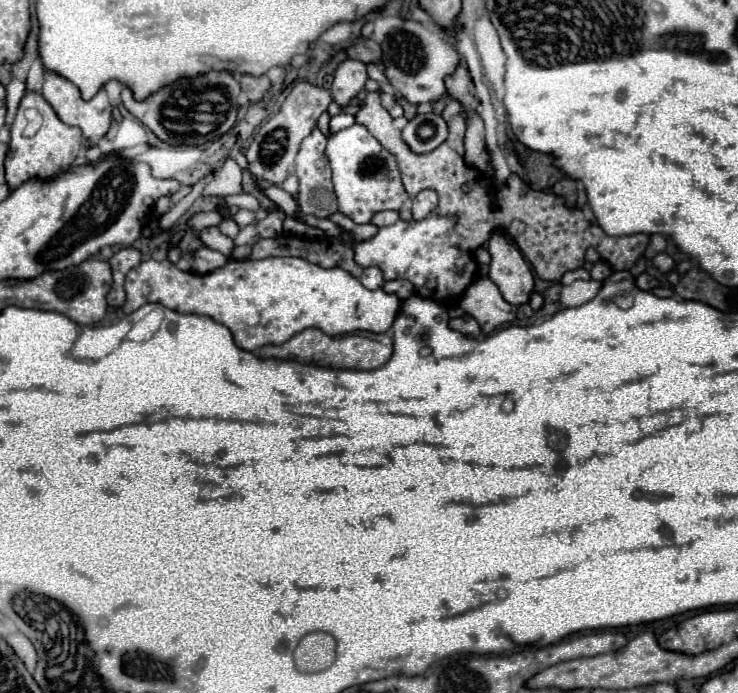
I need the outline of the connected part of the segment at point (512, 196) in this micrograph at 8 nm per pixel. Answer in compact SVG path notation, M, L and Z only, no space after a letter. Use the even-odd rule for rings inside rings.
M368 93L364 107L354 115L356 123L364 125L384 149L388 149L400 167L402 183L408 193L418 193L424 189L434 189L438 193L438 215L454 215L456 225L450 231L452 245L462 251L476 251L484 245L494 227L508 229L510 221L520 219L526 225L526 231L514 241L532 263L536 275L544 281L560 281L566 271L580 269L584 263L584 253L588 247L594 247L600 257L612 265L614 271L630 269L636 259L646 251L650 237L648 235L628 235L628 237L610 237L598 225L592 225L584 219L580 209L570 209L564 205L564 199L558 195L546 195L542 191L532 191L520 177L510 175L504 187L496 187L492 179L478 179L476 171L464 165L464 109L458 101L450 99L442 111L442 117L448 123L448 139L426 155L416 155L402 141L400 131L392 127L390 113L380 105L378 93ZM462 185L468 187L468 193L462 191Z

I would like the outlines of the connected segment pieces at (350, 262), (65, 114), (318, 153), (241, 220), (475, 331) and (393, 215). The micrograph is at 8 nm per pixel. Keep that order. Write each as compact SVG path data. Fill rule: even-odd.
M278 235L274 239L258 239L254 243L252 259L266 259L274 255L292 255L308 259L320 267L342 267L354 277L362 275L362 267L354 261L354 247L340 239L302 239L294 235Z
M46 71L44 73L44 87L42 87L42 95L44 99L54 107L54 111L58 113L58 117L66 123L66 125L74 125L74 127L80 127L84 137L86 137L86 143L88 145L96 145L100 137L106 135L108 127L110 127L110 121L112 121L112 105L108 101L108 95L104 89L100 89L96 93L96 97L92 97L90 101L84 101L78 87L74 83L70 83L68 79L64 79L62 75L58 73L52 73L52 71Z
M316 127L300 143L296 155L296 175L300 179L298 205L302 213L316 217L330 217L336 213L336 195L330 181L330 167L324 155L326 135Z
M240 209L238 213L234 213L232 215L232 219L240 225L240 227L246 227L246 225L252 225L252 223L258 223L260 219L264 219L266 217L266 211L264 209L260 209L260 211L246 211L246 209Z
M462 315L462 317L456 317L456 319L450 319L450 327L454 331L460 331L460 333L468 335L468 337L480 337L480 325L470 315Z
M380 211L372 217L372 223L376 227L386 227L386 225L392 225L398 221L398 211Z

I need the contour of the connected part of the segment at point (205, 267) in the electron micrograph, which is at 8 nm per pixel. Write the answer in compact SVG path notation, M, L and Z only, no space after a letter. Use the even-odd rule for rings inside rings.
M200 247L198 251L194 251L194 259L192 259L192 269L190 271L204 275L204 273L210 273L210 271L222 267L226 261L228 259L222 253L214 251L214 249L208 249L208 247Z

